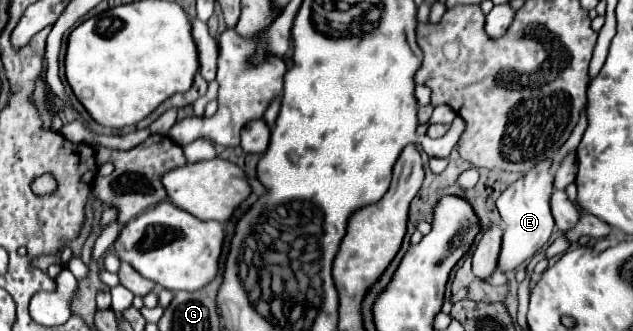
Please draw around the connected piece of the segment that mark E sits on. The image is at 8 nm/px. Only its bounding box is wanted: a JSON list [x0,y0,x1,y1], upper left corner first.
[497,162,555,274]

